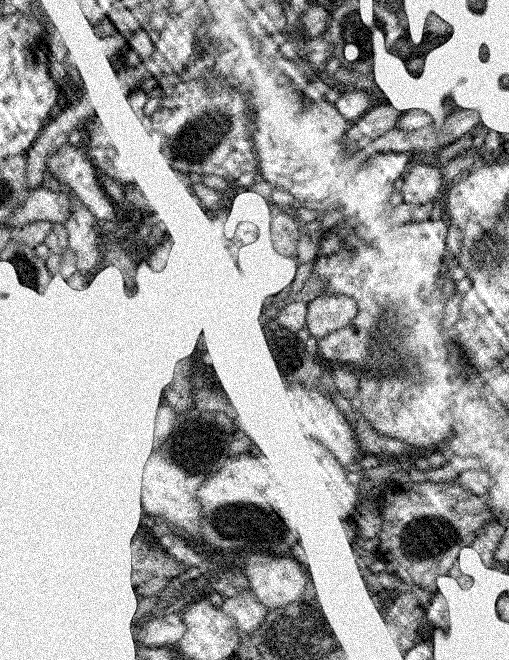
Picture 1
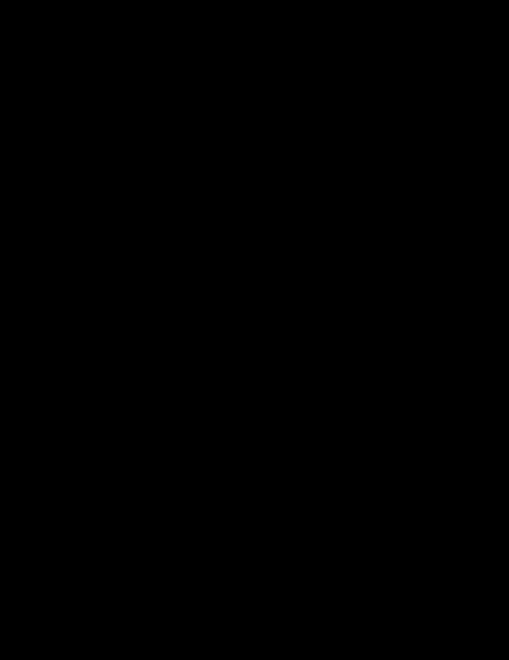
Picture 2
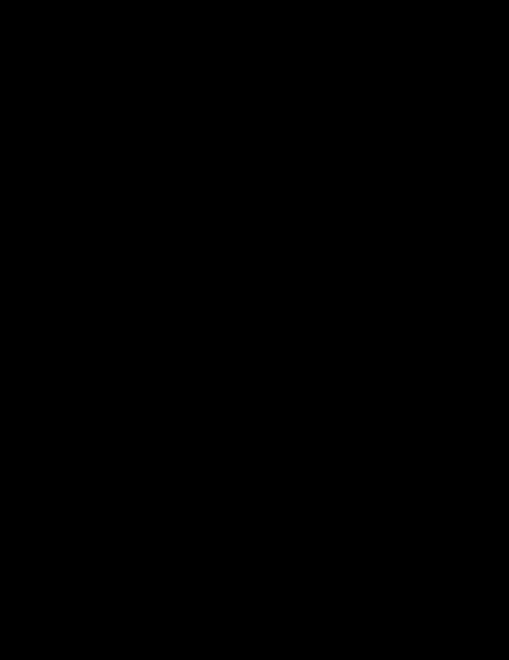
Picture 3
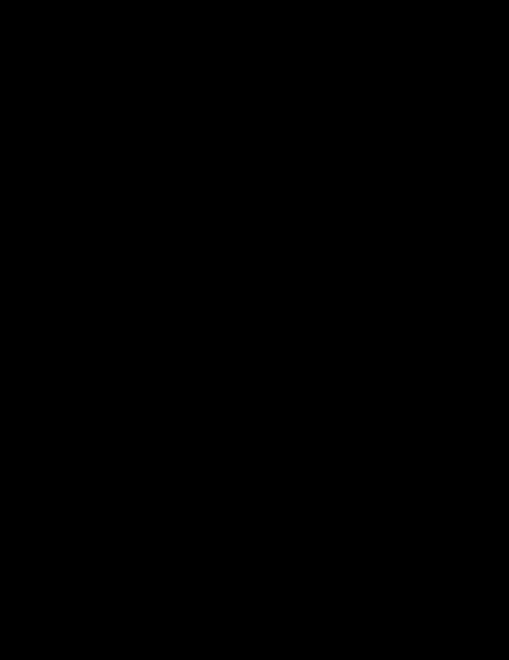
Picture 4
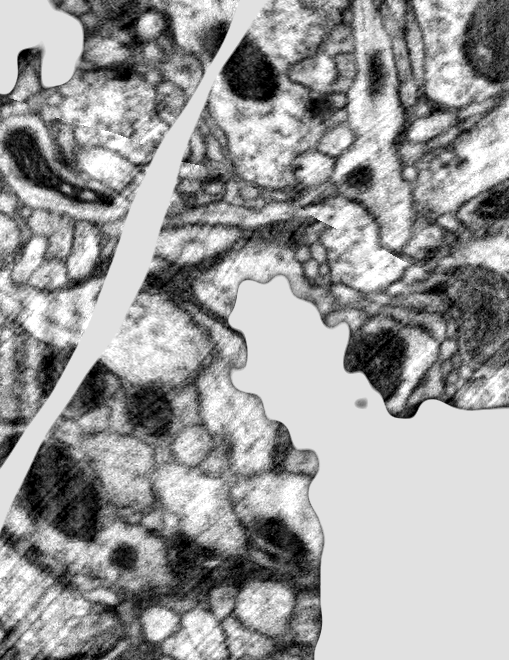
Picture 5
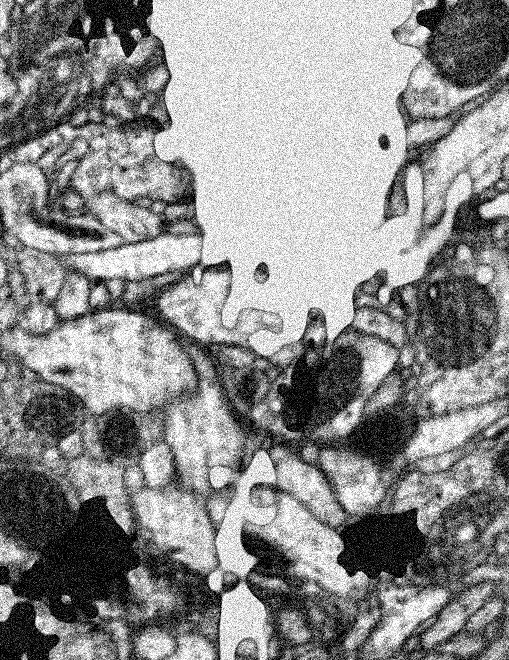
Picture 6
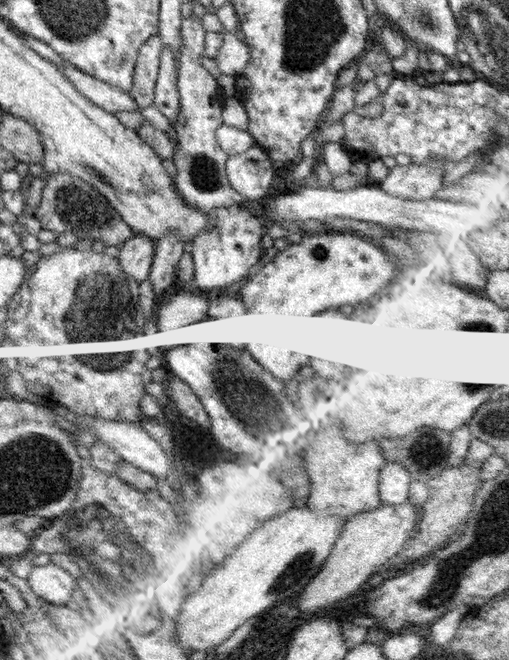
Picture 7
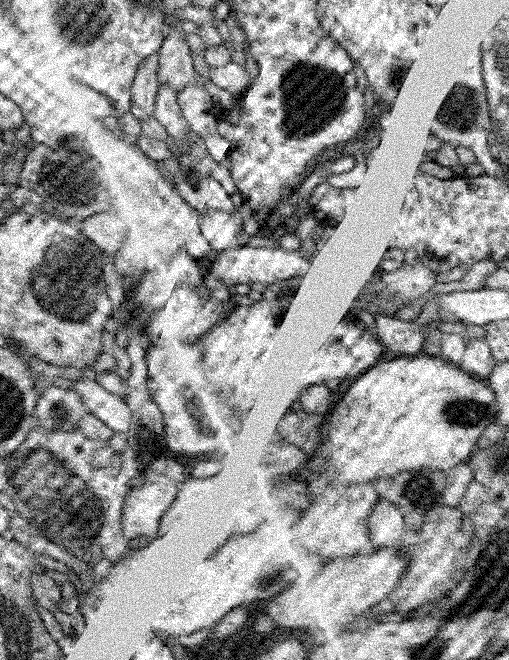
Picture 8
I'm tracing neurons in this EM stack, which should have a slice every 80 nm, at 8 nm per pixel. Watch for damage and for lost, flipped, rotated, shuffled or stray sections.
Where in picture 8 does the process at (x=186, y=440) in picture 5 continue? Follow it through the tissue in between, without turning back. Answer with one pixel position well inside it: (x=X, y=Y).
(x=384, y=527)

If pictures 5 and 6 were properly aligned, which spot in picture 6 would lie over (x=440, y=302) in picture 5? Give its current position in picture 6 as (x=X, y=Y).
(x=397, y=302)

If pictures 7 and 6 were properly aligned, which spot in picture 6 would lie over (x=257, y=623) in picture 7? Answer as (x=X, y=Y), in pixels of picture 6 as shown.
(x=305, y=594)

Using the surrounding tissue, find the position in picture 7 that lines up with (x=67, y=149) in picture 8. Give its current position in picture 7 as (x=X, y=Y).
(x=82, y=174)

